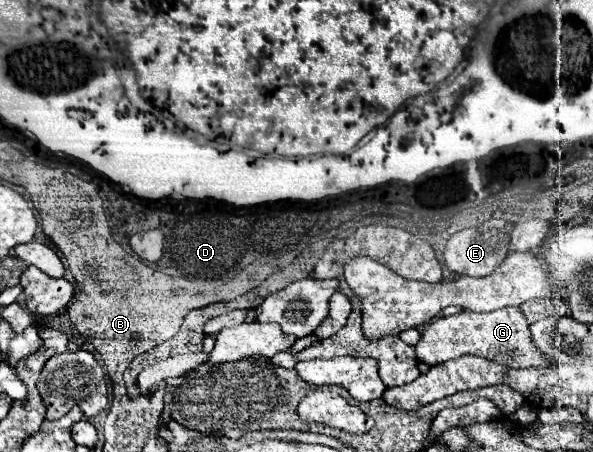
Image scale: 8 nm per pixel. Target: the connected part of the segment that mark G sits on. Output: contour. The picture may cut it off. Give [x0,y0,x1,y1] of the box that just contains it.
[416,307,546,367]

